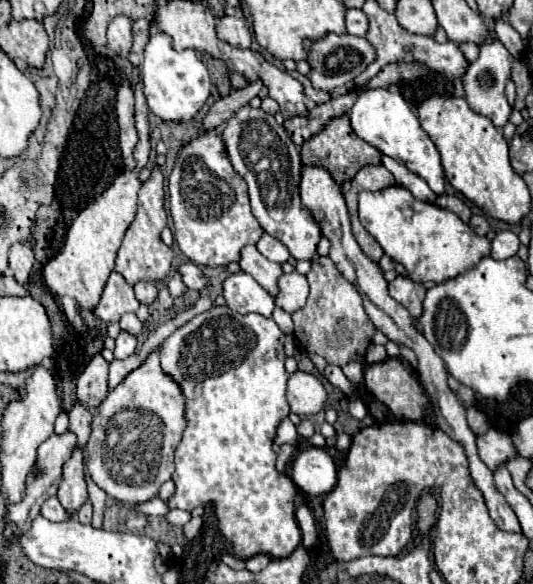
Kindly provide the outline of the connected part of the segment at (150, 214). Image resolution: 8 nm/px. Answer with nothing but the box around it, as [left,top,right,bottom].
[114,168,174,286]

